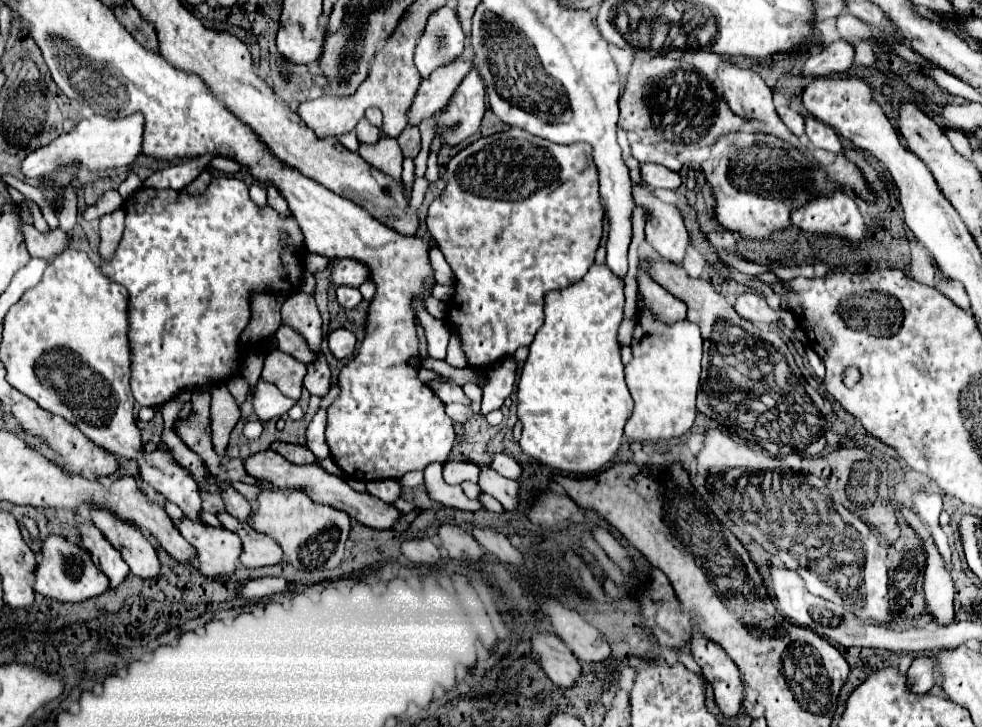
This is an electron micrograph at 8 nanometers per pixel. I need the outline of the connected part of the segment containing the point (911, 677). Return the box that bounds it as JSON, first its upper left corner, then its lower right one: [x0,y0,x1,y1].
[906,657,934,695]

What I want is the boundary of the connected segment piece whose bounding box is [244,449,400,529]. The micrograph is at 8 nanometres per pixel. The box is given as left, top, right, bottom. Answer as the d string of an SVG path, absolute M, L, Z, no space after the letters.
M268 449L268 451L262 451L262 453L256 453L256 455L250 455L246 461L244 461L244 467L246 471L256 477L256 479L262 479L262 481L270 481L272 485L280 487L280 489L298 489L302 493L306 493L314 503L324 503L324 505L332 505L336 509L342 509L346 511L352 519L368 525L368 527L374 527L374 529L388 529L392 527L400 513L396 511L394 505L390 503L384 503L380 501L378 497L372 497L368 493L358 493L354 491L344 479L336 477L336 475L330 475L326 473L318 463L304 463L304 465L294 465L290 463L288 459L284 459L280 453Z

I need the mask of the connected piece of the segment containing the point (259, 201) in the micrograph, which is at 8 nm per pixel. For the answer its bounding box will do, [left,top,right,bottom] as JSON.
[250,183,266,205]

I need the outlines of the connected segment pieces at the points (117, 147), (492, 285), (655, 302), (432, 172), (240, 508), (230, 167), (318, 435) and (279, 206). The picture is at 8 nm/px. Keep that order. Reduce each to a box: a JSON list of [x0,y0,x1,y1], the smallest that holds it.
[[22,113,144,177],[426,127,604,367],[638,265,686,323],[426,149,440,183],[222,485,250,521],[208,157,242,175],[306,411,330,459],[268,185,290,215]]

